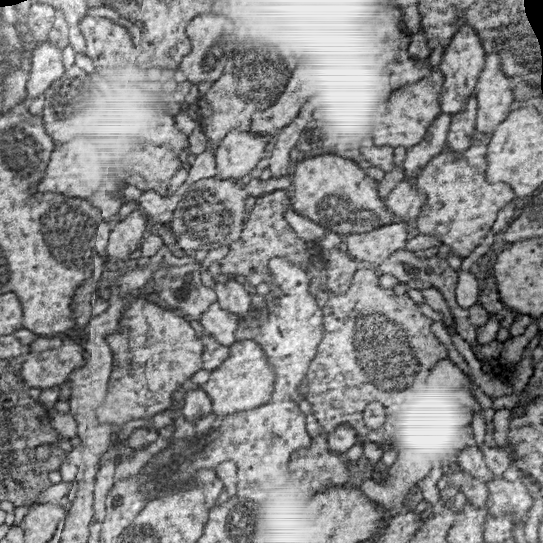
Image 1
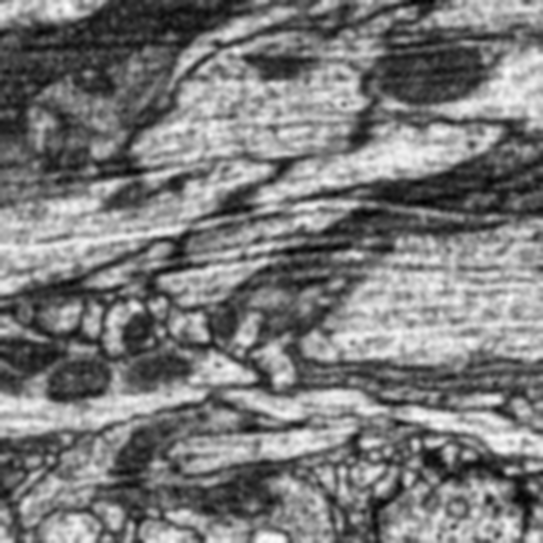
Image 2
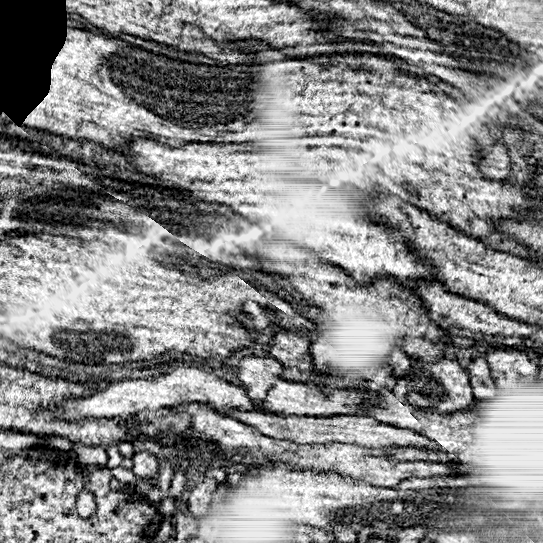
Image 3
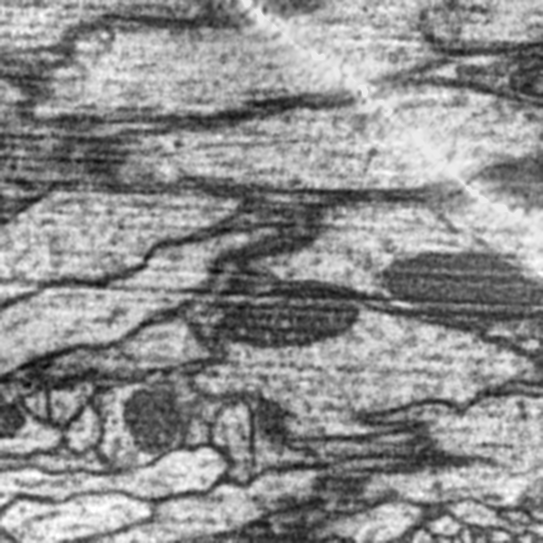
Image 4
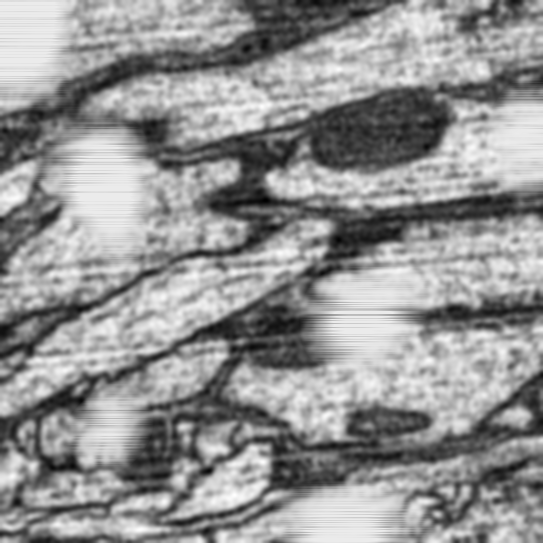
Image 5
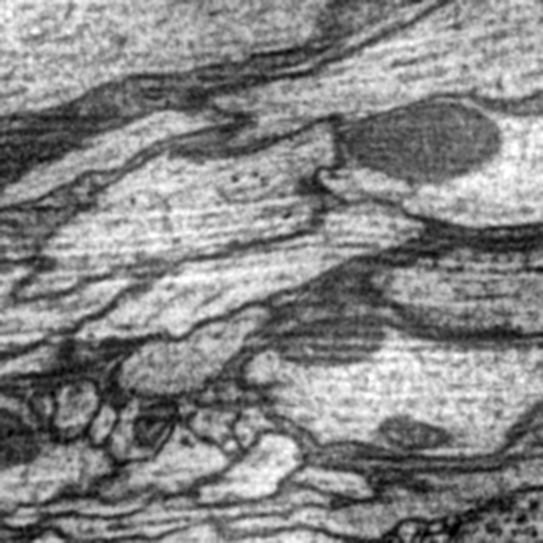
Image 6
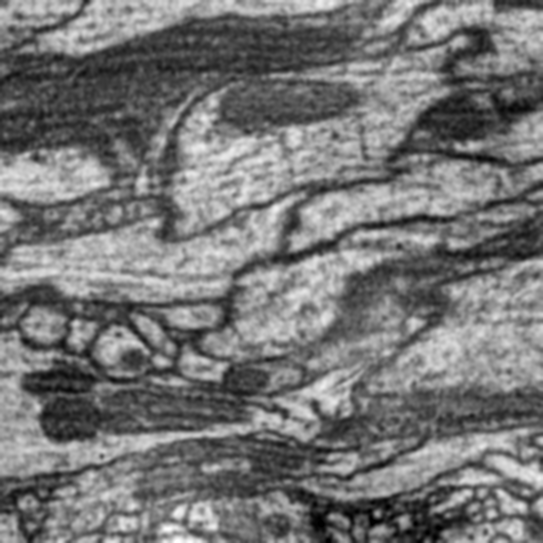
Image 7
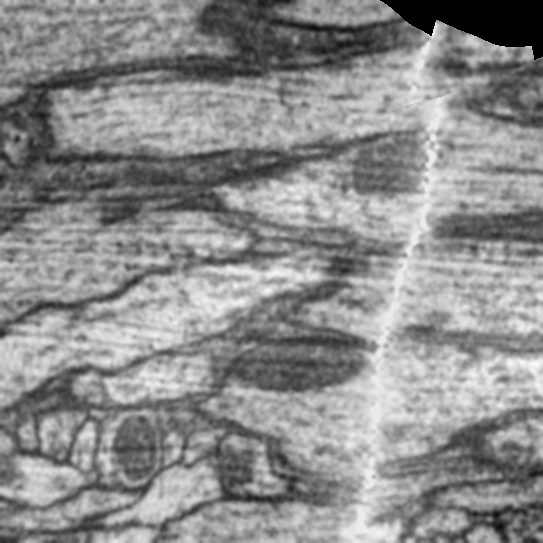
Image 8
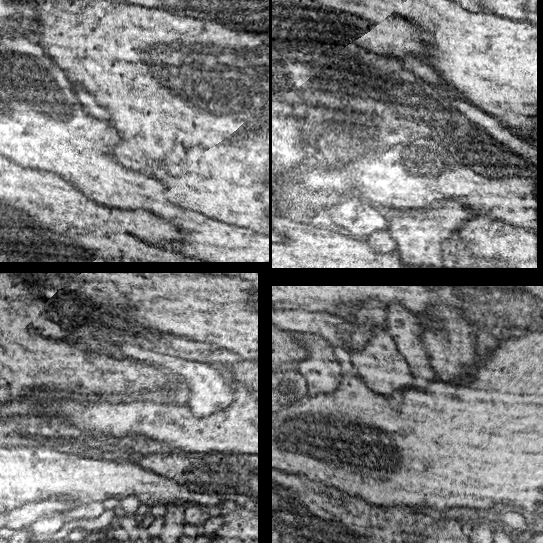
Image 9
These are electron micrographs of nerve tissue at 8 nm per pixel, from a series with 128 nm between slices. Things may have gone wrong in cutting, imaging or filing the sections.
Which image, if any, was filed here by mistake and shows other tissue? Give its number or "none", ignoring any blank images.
1

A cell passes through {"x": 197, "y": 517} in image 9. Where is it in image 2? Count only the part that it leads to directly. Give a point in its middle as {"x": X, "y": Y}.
{"x": 327, "y": 473}

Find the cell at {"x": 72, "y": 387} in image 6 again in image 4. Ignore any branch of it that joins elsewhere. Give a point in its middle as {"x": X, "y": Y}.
{"x": 65, "y": 403}

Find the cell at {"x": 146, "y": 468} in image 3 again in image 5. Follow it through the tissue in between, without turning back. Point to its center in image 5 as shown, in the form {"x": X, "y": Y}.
{"x": 416, "y": 510}

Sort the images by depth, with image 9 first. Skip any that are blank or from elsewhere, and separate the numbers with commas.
9, 7, 2, 3, 6, 5, 8, 4

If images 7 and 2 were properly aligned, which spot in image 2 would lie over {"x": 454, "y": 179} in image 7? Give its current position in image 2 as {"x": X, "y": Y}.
{"x": 443, "y": 134}

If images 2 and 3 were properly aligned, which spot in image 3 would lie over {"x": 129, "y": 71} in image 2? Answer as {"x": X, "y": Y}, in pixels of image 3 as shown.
{"x": 466, "y": 93}

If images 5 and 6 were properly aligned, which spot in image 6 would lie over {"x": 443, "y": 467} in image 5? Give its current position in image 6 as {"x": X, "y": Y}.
{"x": 440, "y": 483}

